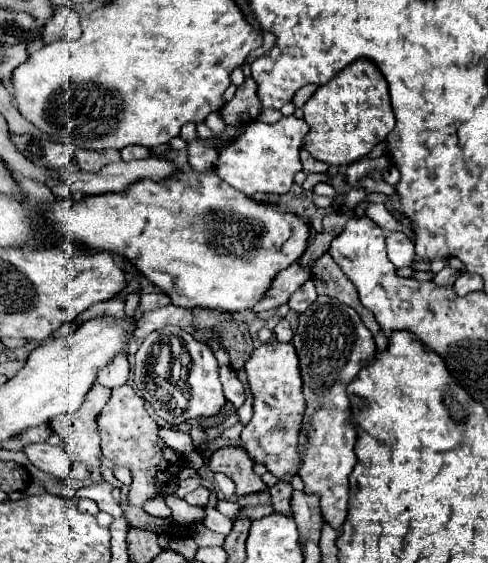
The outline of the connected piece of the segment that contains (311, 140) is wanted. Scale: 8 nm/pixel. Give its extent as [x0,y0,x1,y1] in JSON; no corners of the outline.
[301,59,395,165]

